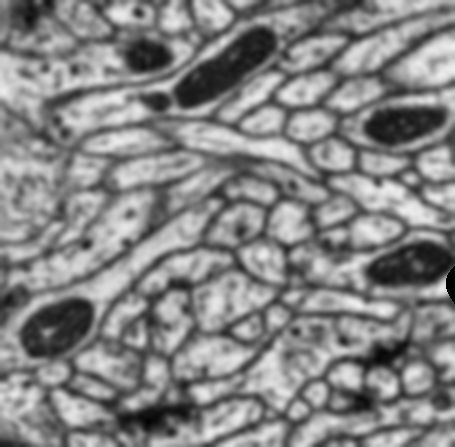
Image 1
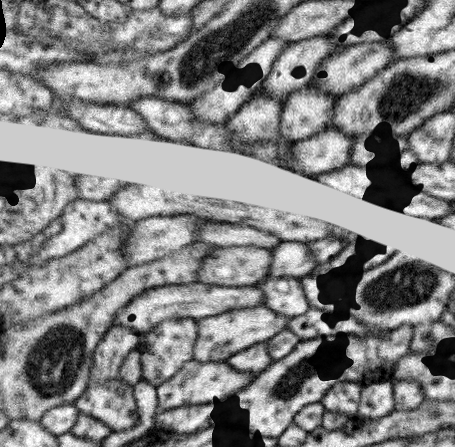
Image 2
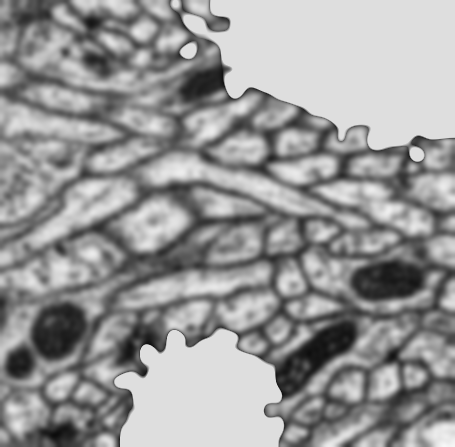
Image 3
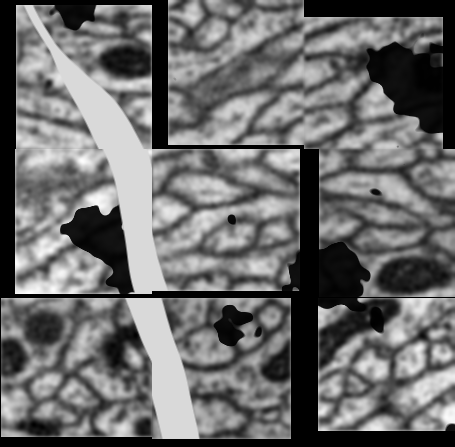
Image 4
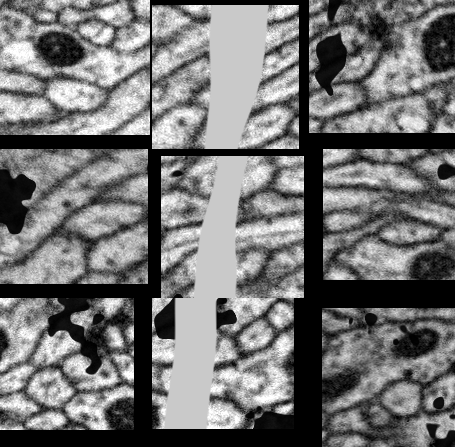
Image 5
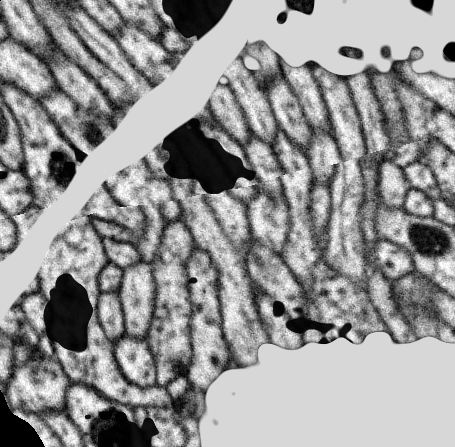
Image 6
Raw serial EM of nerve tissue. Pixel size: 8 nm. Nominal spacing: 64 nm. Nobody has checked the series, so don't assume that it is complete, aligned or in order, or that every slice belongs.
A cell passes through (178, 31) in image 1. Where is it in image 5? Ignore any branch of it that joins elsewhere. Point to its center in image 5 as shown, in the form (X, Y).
(140, 34)

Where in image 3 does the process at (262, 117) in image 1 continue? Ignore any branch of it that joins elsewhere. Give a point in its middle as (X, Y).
(247, 148)

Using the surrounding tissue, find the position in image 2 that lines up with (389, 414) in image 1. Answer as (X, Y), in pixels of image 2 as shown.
(382, 426)

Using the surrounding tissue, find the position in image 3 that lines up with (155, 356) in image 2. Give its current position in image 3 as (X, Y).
(162, 330)

